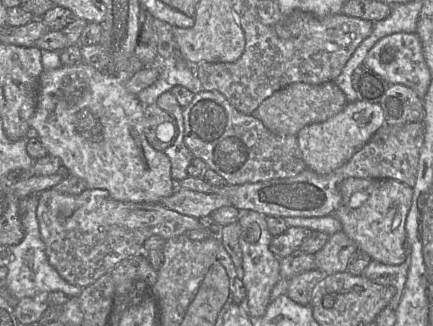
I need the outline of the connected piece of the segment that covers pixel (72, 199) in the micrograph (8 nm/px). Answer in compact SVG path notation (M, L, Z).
M87 188L78 195L63 194L55 189L45 190L38 196L36 216L49 264L65 281L81 288L93 284L123 259L145 254L143 244L153 235L168 240L184 235L189 230L199 230L204 231L206 237L212 236L212 233L204 228L198 219L170 210L161 203L117 201L111 198L107 191L101 189Z

